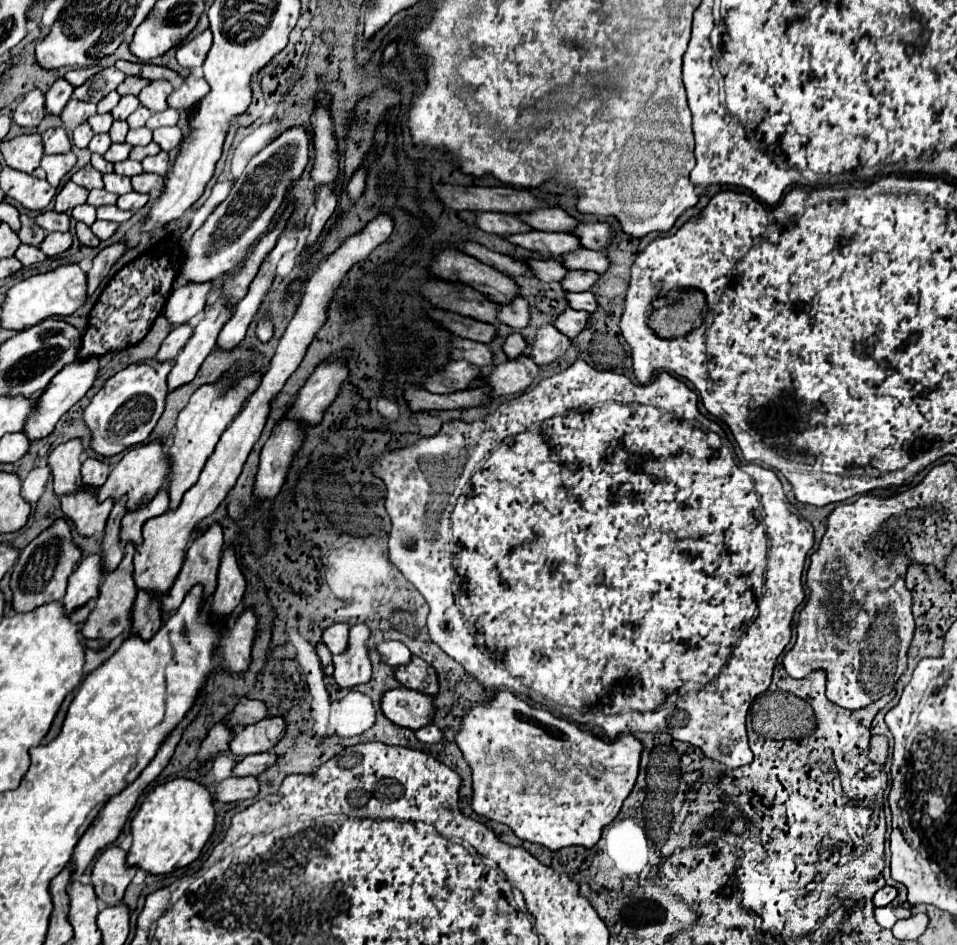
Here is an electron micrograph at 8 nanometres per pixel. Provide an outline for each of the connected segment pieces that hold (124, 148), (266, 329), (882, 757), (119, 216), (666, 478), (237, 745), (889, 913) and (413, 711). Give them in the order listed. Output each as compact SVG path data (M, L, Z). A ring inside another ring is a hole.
M123 142L123 144L111 144L111 148L105 154L105 160L113 162L113 164L115 162L123 162L123 160L129 158L129 152L131 152L131 144L127 144L127 142Z
M265 316L265 318L261 318L261 320L257 322L255 336L257 336L259 342L269 342L269 340L273 338L273 322L271 322L271 318Z
M873 736L871 738L871 750L869 750L869 758L877 764L885 764L889 754L889 740L887 736Z
M99 206L97 208L97 218L99 220L111 220L115 224L121 224L133 216L131 210L119 210L117 206Z
M575 360L575 364L571 364L567 370L529 386L525 392L503 402L495 412L487 414L481 420L475 420L471 424L459 420L447 422L437 434L429 438L421 438L411 446L377 456L371 462L371 472L373 476L381 478L387 488L385 510L391 518L391 534L387 542L389 558L427 600L431 608L427 618L431 640L435 640L435 644L445 654L457 660L467 670L467 674L475 676L483 684L483 688L513 688L517 694L525 694L535 704L547 706L549 712L571 718L577 724L583 724L583 720L587 722L589 716L595 716L589 718L589 722L601 726L609 738L637 730L667 732L675 740L689 742L701 748L707 758L713 758L729 768L739 768L753 762L745 730L749 706L759 694L769 688L777 658L785 650L787 640L791 640L793 614L805 598L801 577L807 552L813 548L813 526L799 514L793 504L789 504L773 470L761 468L759 464L747 464L745 472L753 482L749 480L749 476L735 462L735 456L731 454L734 447L722 427L697 410L697 394L689 390L681 380L671 378L673 376L669 376L667 372L659 372L649 384L639 386L623 374L599 372L583 360ZM469 476L473 478L473 484L465 484ZM449 556L453 558L453 564L449 562ZM457 582L461 582L461 608L457 608ZM721 746L727 746L729 754L723 754Z
M263 718L257 724L243 726L241 732L235 732L229 750L235 756L249 756L259 752L269 752L285 734L285 720L281 718Z
M883 906L883 908L875 908L875 920L877 920L877 924L879 926L883 926L883 928L893 928L893 924L897 922L897 920L901 920L901 918L909 918L911 916L911 912L907 910L907 908L903 908L903 906L899 906L899 908L895 908L895 906Z
M395 688L387 690L381 698L381 712L397 726L419 730L429 724L429 714L433 714L433 698L419 694L415 690Z

